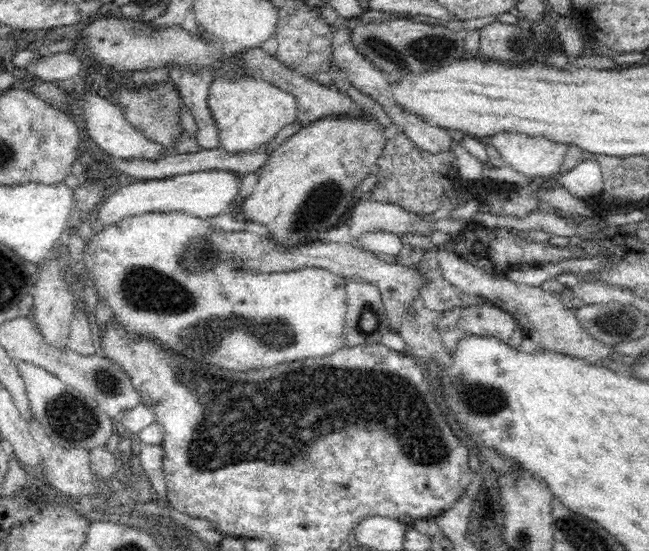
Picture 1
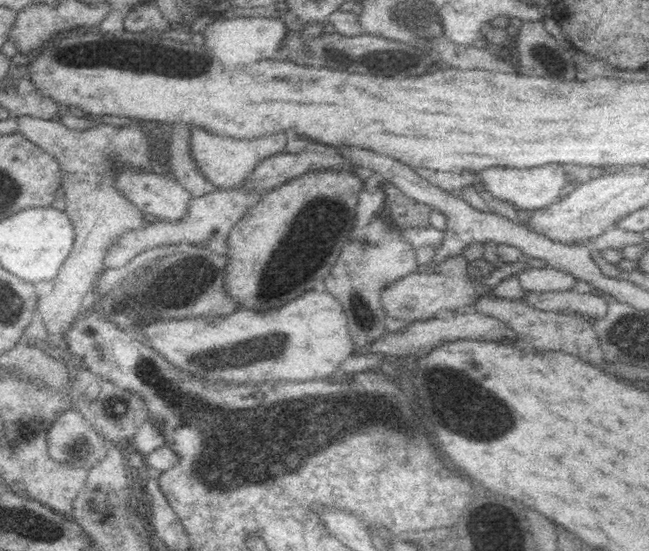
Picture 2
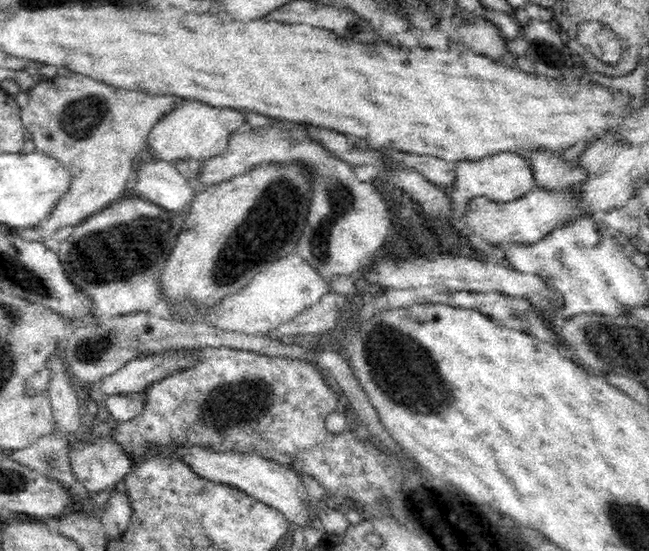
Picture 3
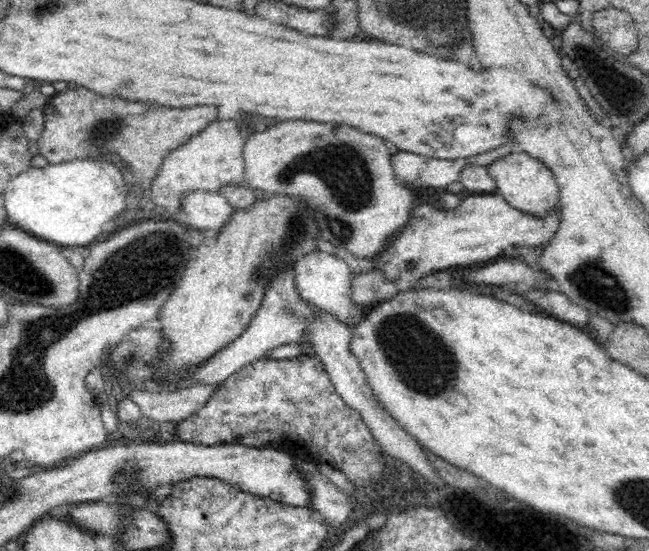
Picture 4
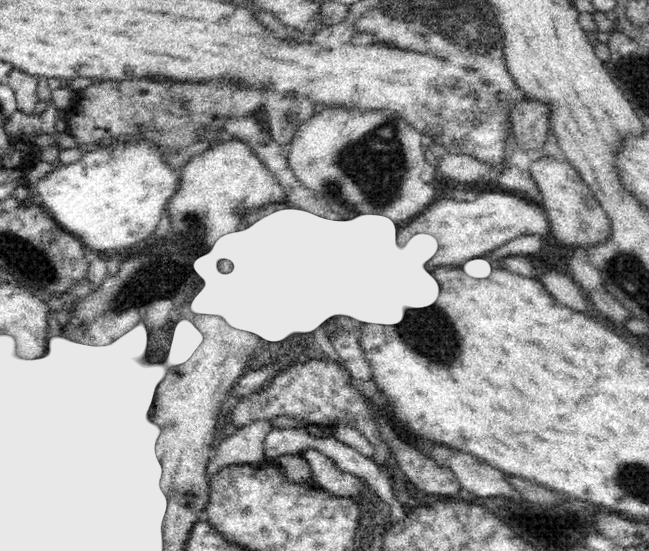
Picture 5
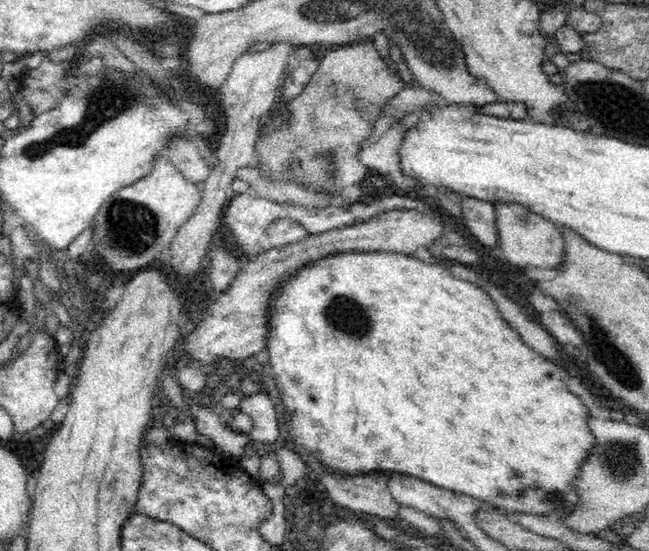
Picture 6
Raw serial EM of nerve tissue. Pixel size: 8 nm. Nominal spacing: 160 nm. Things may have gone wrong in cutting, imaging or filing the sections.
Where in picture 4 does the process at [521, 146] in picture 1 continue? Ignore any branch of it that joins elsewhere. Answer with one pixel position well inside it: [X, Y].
[527, 184]

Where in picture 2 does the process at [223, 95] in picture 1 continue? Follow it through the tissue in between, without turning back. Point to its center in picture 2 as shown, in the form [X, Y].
[226, 162]

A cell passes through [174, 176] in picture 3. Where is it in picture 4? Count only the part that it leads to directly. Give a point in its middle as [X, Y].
[205, 211]

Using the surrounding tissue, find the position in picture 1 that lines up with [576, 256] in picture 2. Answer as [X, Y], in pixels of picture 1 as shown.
[576, 241]

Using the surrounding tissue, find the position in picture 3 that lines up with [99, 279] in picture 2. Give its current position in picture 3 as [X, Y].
[70, 232]

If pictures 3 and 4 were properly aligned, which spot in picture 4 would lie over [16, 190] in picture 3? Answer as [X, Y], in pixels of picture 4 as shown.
[43, 208]

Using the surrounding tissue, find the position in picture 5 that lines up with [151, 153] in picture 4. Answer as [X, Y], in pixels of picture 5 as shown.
[182, 151]

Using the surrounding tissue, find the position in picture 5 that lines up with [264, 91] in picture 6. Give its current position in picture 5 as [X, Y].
[312, 95]

